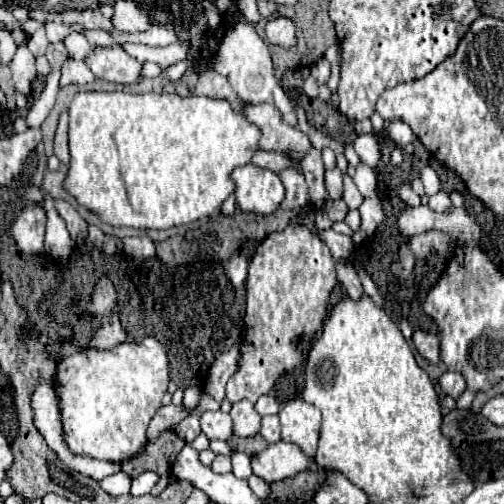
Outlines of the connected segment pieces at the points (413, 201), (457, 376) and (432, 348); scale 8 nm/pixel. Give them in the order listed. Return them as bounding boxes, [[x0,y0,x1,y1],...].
[[397,183,421,207],[437,371,465,399],[413,331,439,365]]

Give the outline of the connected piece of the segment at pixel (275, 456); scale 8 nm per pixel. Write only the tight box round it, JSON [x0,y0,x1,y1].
[251,441,311,483]

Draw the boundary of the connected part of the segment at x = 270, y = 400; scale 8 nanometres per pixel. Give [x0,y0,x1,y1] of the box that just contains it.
[255,395,279,415]

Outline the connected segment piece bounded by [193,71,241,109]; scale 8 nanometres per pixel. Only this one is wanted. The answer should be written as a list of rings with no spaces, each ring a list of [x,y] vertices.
[[[217,71],[201,73],[201,79],[197,81],[193,93],[195,95],[209,95],[213,99],[229,99],[235,109],[241,105],[241,99],[233,93],[231,85],[227,83],[227,77],[219,75]]]

